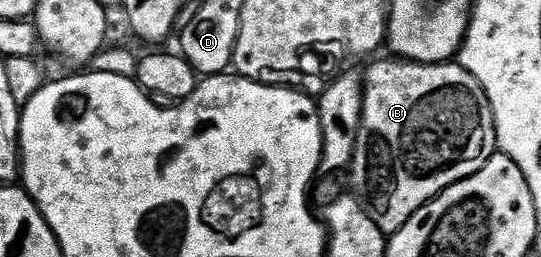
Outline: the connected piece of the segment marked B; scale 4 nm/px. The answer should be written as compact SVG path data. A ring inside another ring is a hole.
M402 59L390 60L391 61L379 61L376 65L371 65L368 69L365 69L361 127L357 135L357 147L353 151L353 159L349 166L349 174L351 173L350 192L354 194L356 200L363 206L364 211L368 213L369 219L386 235L396 233L421 206L426 205L428 201L434 201L435 198L438 197L440 193L444 193L450 185L457 183L461 179L465 179L469 175L473 175L477 171L481 171L481 167L485 167L485 163L488 159L495 156L497 152L495 143L495 120L493 119L493 111L489 107L489 99L481 87L481 83L477 83L477 79L473 79L473 75L469 75L469 71L465 71L462 65L458 63L423 65L420 61L404 61Z

